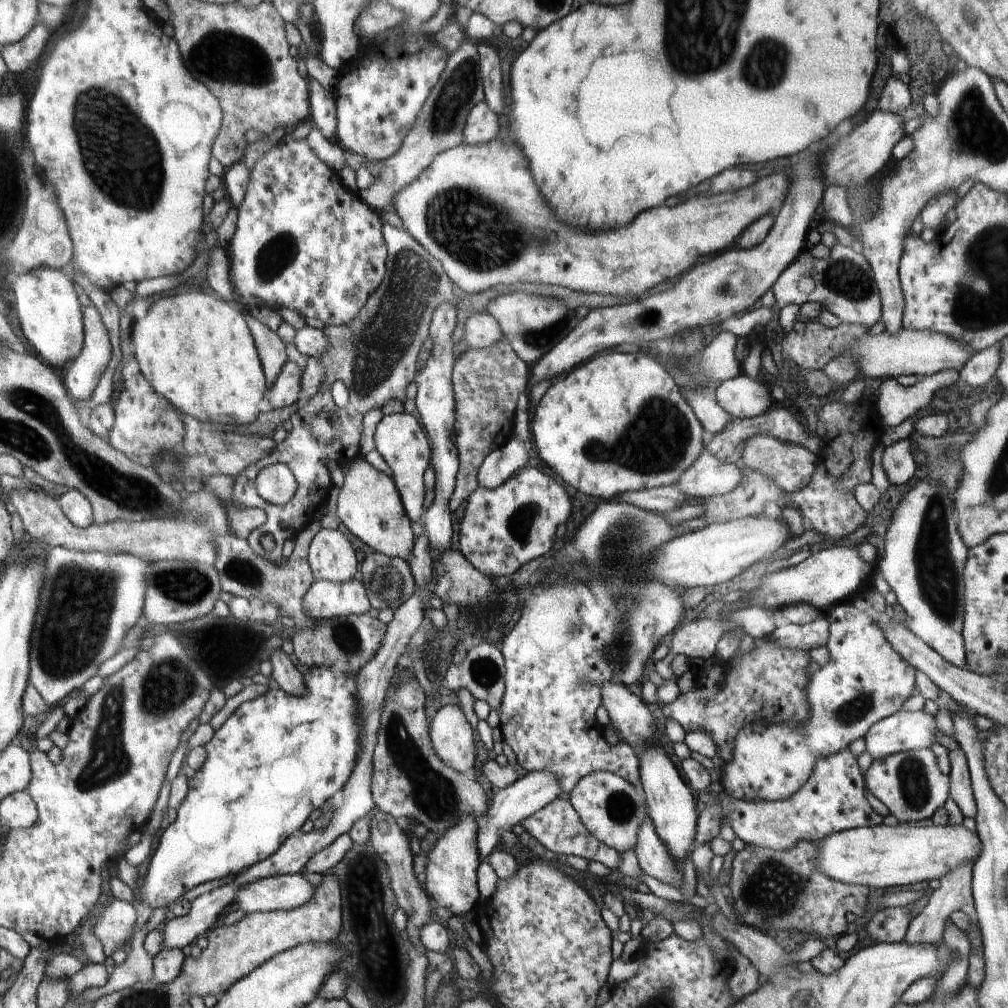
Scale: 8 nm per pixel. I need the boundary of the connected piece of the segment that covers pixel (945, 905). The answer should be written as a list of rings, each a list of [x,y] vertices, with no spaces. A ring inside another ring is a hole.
[[[969,861],[940,879],[940,887],[932,893],[928,904],[926,904],[924,909],[909,922],[907,933],[903,937],[904,941],[908,942],[910,945],[926,945],[929,947],[936,947],[937,945],[940,945],[943,942],[943,932],[947,918],[950,917],[954,911],[962,911],[964,914],[966,914],[966,916],[969,916],[969,918],[972,919],[972,922],[975,922],[979,930],[978,935],[982,942],[982,936],[980,936],[980,926],[978,926],[978,916],[976,914],[976,909],[973,903],[973,894],[971,891],[971,868],[973,867],[973,864],[974,861]]]

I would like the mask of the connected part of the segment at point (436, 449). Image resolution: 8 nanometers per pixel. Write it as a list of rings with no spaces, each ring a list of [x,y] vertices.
[[[443,302],[434,310],[432,316],[432,353],[424,364],[424,368],[416,374],[416,386],[418,386],[415,398],[422,424],[428,431],[428,436],[432,440],[431,459],[433,469],[435,470],[435,485],[432,488],[431,496],[428,499],[427,507],[423,514],[425,534],[428,537],[431,555],[433,556],[433,580],[429,587],[433,588],[437,583],[435,568],[439,563],[439,558],[450,549],[450,538],[452,538],[452,523],[450,520],[451,510],[449,509],[449,500],[453,496],[455,489],[455,480],[459,469],[459,456],[455,445],[453,426],[455,423],[455,392],[453,391],[453,366],[455,365],[454,342],[451,338],[456,328],[456,310],[457,306]]]

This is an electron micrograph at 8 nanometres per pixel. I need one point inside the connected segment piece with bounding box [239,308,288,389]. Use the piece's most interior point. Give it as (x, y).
(272, 350)

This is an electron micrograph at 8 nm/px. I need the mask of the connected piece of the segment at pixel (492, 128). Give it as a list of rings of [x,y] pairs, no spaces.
[[[482,101],[471,110],[464,130],[464,143],[483,145],[491,143],[498,132],[497,114]]]

